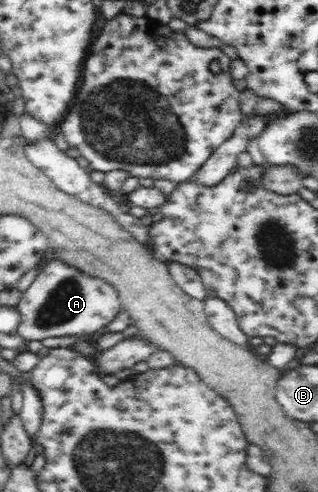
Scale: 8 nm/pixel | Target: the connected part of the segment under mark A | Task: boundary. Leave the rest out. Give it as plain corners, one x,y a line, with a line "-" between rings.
60,259
49,260
16,305
21,314
17,331
26,341
49,337
95,333
105,329
119,311
124,310
117,290
104,280
85,275
76,266

